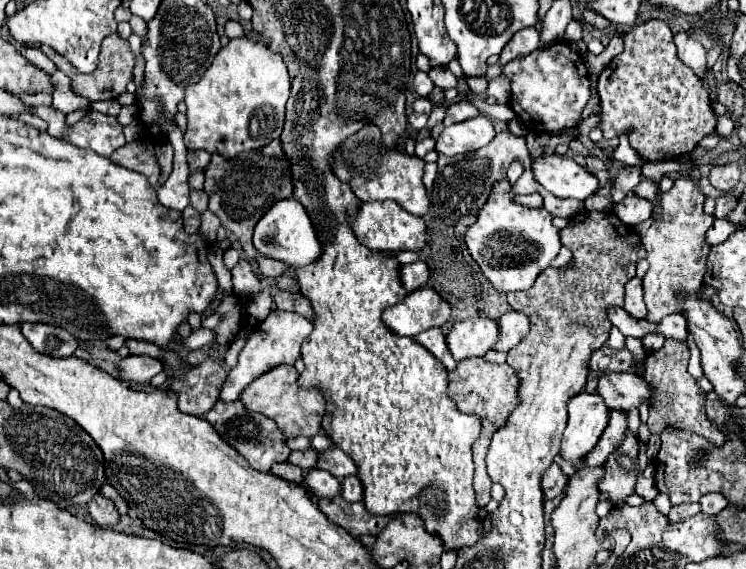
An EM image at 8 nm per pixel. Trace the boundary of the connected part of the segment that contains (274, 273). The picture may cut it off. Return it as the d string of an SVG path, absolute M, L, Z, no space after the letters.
M257 257L257 267L259 267L261 277L267 277L267 279L275 279L275 277L279 277L279 275L283 275L287 271L275 259L265 259L265 257Z

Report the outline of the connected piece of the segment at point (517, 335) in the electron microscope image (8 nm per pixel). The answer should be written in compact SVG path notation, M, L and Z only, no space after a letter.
M509 311L509 313L501 315L497 319L497 325L499 325L499 339L493 345L495 351L513 349L517 343L521 343L521 339L529 331L529 319L525 319L525 315L517 313L517 311Z

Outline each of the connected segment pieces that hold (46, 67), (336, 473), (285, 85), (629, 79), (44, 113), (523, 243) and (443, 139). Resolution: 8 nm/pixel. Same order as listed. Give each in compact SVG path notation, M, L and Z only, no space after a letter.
M21 47L19 51L21 51L21 55L23 55L29 63L33 63L35 67L39 67L39 69L45 71L47 75L57 69L57 67L53 67L53 61L49 61L49 57L43 55L37 47Z
M329 447L317 455L317 469L329 471L333 477L343 479L345 475L357 475L357 465L339 447Z
M237 37L231 39L221 51L215 55L211 67L205 71L205 75L195 83L187 87L185 103L187 103L187 119L189 127L185 131L185 145L187 149L205 149L209 153L219 153L231 159L237 153L251 151L257 147L263 147L265 143L279 139L283 131L285 121L285 103L289 99L289 75L287 67L275 51L267 47L261 39L255 37Z
M649 19L631 27L625 35L625 49L617 55L599 75L597 91L601 97L601 131L605 139L613 139L615 135L623 135L627 127L633 127L629 135L629 145L643 157L645 161L667 161L675 159L681 153L689 153L695 149L697 141L715 129L715 117L711 109L711 101L697 79L697 75L677 57L677 49L673 43L673 33L669 25L661 19Z
M33 105L31 113L49 123L49 129L47 129L49 135L53 135L53 137L63 137L65 135L65 131L67 131L65 113L57 111L55 107L47 107L47 105Z
M499 179L487 203L477 213L477 221L465 231L463 239L471 257L477 261L481 273L497 291L523 291L531 287L541 273L559 253L561 241L559 231L551 223L551 213L547 209L529 209L513 203L509 179Z
M477 115L443 129L437 139L437 151L449 157L465 155L485 147L495 135L495 129L487 115Z

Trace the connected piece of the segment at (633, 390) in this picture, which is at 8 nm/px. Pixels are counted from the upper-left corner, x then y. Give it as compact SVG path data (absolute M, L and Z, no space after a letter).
M603 373L597 379L597 393L605 399L609 409L629 411L639 407L641 401L651 403L651 389L645 379L639 379L635 373Z

